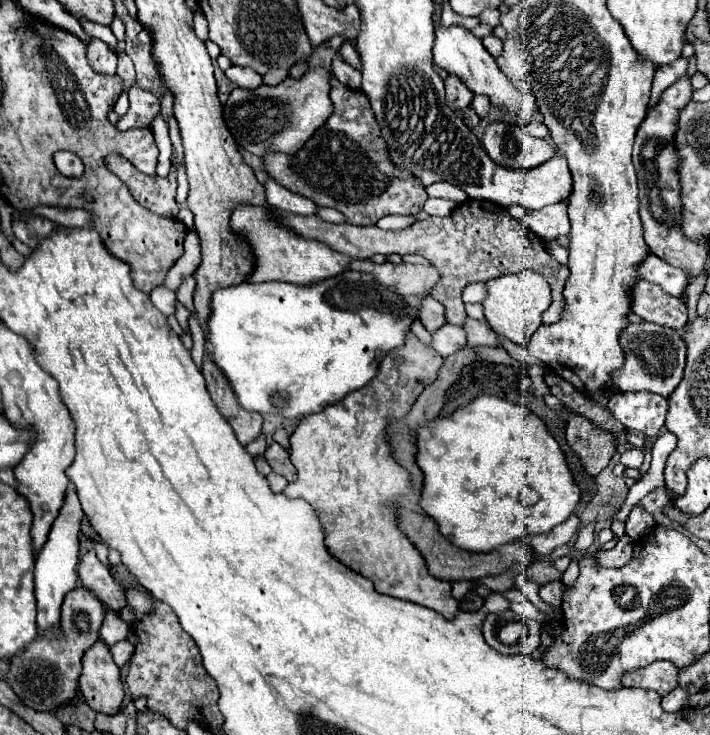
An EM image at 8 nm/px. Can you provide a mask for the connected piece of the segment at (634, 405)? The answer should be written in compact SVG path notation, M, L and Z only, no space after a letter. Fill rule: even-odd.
M618 392L608 400L608 410L628 430L656 438L666 420L668 400L650 392Z

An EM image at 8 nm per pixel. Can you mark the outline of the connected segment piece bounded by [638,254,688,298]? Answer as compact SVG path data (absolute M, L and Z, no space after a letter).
M650 254L644 261L644 264L638 266L638 276L641 280L656 282L660 284L668 294L682 298L688 286L688 274L680 268L674 268L660 260L658 256Z

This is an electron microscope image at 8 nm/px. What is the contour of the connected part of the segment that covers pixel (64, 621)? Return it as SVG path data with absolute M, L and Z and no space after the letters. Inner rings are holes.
M78 586L66 594L60 614L60 628L64 628L64 636L56 640L56 636L44 636L44 632L40 632L36 640L20 652L20 656L14 656L8 662L6 682L16 696L20 696L22 704L36 708L36 712L54 712L76 696L78 678L82 674L82 656L98 640L104 614L100 600L86 588Z

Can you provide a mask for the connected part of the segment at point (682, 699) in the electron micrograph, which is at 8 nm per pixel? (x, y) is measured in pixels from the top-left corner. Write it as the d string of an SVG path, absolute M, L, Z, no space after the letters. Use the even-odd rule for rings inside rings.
M674 688L668 696L662 698L662 708L668 712L678 712L688 706L688 692L684 688Z

